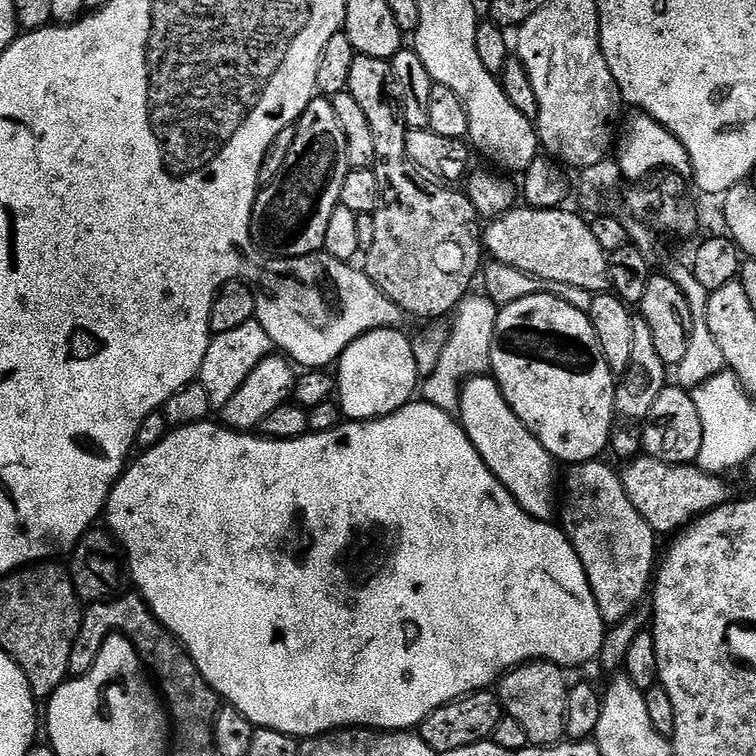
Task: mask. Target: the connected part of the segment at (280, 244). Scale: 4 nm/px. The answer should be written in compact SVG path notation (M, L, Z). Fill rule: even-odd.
M315 95L294 125L294 146L284 169L274 182L257 191L252 207L252 238L261 249L280 258L299 258L319 253L326 242L330 214L340 205L342 182L349 172L346 134L338 126L338 113L331 99Z

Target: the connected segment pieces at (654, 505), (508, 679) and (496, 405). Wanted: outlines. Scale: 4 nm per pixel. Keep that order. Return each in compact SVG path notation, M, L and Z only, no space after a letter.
M641 454L625 463L622 468L622 481L626 494L642 514L642 518L657 534L679 533L688 527L697 516L704 516L729 503L728 488L723 479L703 472L695 464L667 464L658 458Z
M533 662L521 664L510 672L505 672L498 681L500 696L498 703L503 715L514 718L514 722L526 730L526 738L532 746L555 746L565 739L566 702L569 681L564 681L565 669L559 664Z
M491 375L474 376L463 383L458 423L500 485L518 502L520 509L535 520L551 521L558 508L557 465L542 442L538 442L538 438L528 431L514 410L510 410Z

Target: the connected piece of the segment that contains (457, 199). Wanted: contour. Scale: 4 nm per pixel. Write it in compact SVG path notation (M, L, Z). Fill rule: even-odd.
M357 55L354 66L350 66L349 94L362 106L366 119L370 121L370 130L374 134L374 150L376 163L374 171L378 178L380 201L374 218L374 246L363 257L362 270L394 302L400 307L405 317L417 316L420 320L436 320L439 316L452 314L458 308L461 300L469 295L468 287L472 279L477 279L482 268L482 228L474 206L467 195L460 190L449 190L439 183L433 182L427 176L417 172L408 160L406 154L406 138L410 131L408 123L404 121L404 110L400 107L397 96L394 70L391 63L382 58L370 58Z

